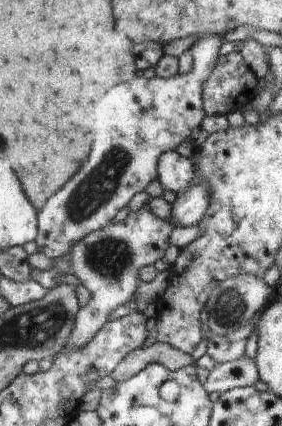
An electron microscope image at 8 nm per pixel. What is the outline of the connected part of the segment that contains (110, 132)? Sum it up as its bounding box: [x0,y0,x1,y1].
[36,35,223,259]

